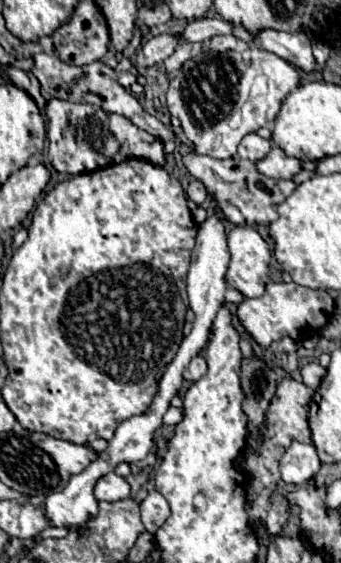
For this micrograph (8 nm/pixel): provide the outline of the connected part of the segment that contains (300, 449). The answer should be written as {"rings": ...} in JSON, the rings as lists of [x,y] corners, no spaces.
{"rings":[[[292,442],[280,460],[280,474],[284,482],[306,484],[320,470],[320,458],[314,444]]]}

